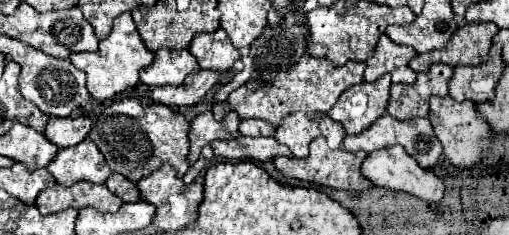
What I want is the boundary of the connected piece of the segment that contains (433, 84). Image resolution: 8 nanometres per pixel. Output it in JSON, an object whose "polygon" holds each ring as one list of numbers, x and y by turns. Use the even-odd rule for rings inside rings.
{"polygon":[[433,64,429,72,417,74,415,84,393,84,387,112,397,120,429,118,429,98,447,96,453,68,447,64]]}

